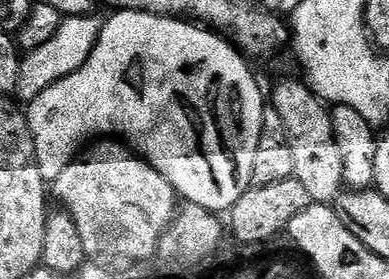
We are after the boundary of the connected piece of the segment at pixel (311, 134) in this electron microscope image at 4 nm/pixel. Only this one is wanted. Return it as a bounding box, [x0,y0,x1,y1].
[271,78,346,205]

